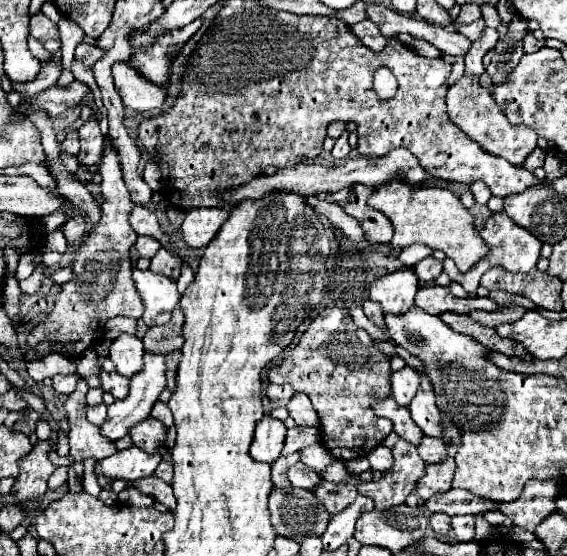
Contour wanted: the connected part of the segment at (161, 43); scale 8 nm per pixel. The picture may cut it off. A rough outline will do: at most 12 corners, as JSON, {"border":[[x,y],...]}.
{"border":[[203,18],[163,32],[129,60],[143,78],[167,88],[173,60]]}

